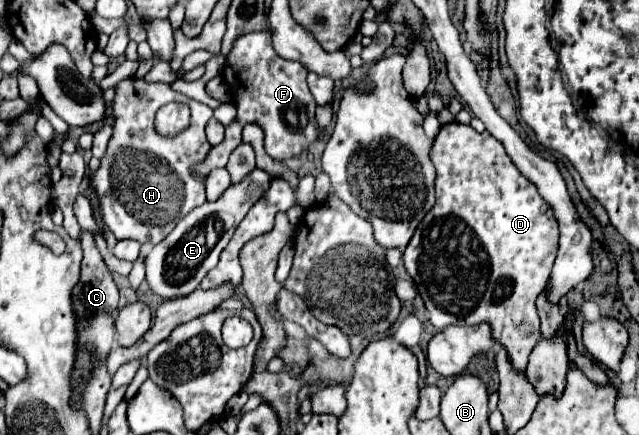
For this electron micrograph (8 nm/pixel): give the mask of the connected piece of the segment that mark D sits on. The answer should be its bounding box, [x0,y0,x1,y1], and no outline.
[405,123,559,371]

